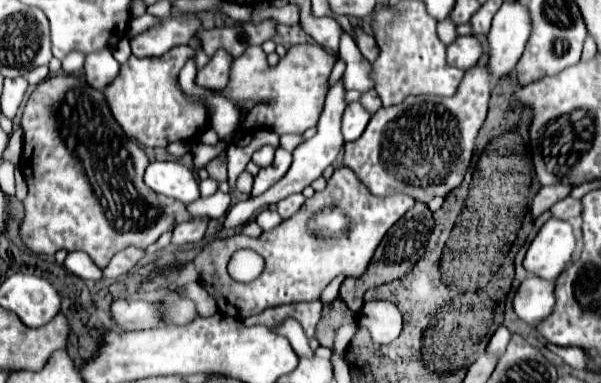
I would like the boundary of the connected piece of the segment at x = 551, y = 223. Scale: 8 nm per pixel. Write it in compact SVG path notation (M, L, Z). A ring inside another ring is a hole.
M552 217L542 225L538 235L530 243L522 265L528 273L552 281L564 271L564 267L572 259L574 249L576 239L572 225L568 221Z

